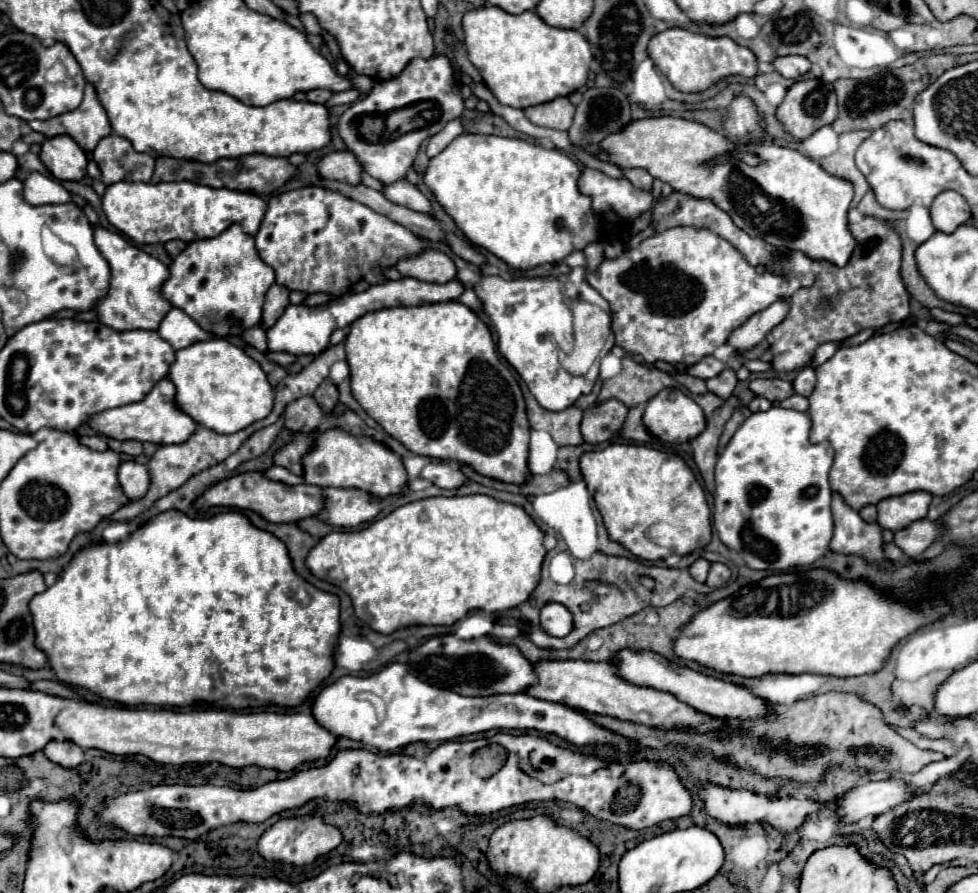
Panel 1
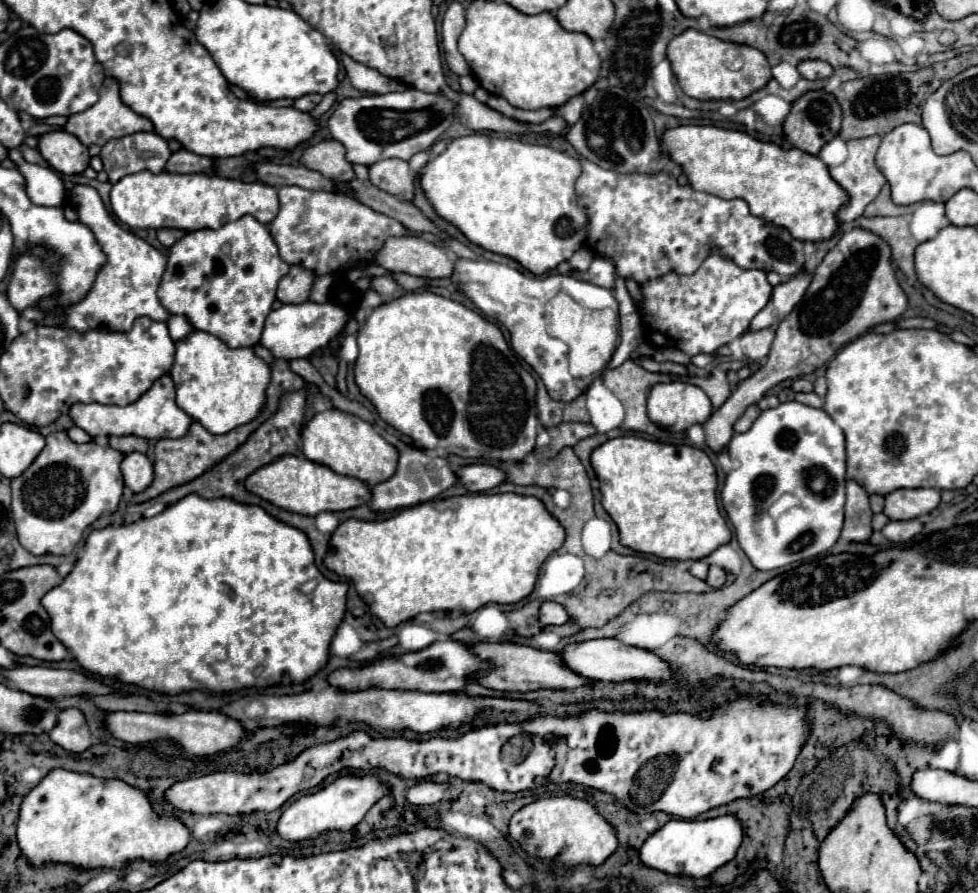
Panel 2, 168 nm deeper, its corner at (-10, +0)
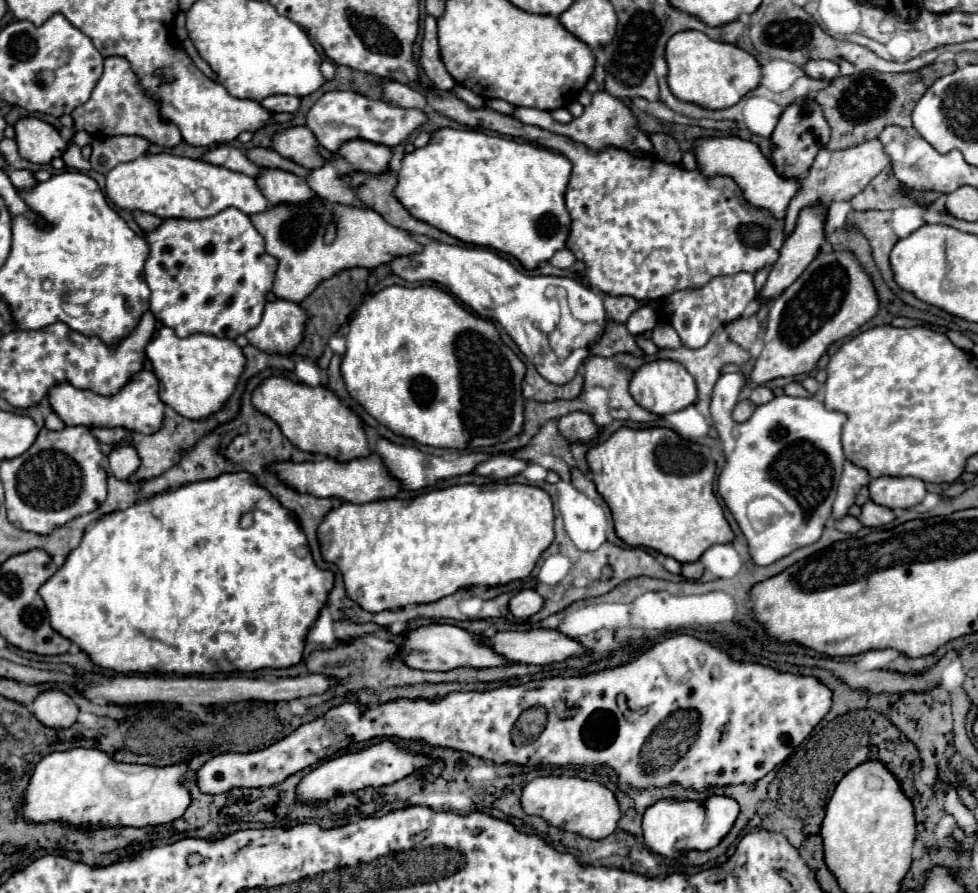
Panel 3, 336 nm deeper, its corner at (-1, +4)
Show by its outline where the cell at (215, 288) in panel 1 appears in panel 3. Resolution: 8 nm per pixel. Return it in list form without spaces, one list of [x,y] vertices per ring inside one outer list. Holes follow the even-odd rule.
[[[231,207],[207,219],[165,219],[159,229],[145,233],[145,241],[149,243],[149,257],[143,271],[145,277],[149,271],[151,313],[163,325],[175,329],[179,337],[207,333],[213,337],[235,339],[259,325],[267,293],[271,291],[273,275],[277,271],[277,261],[265,253],[265,241],[245,213]]]

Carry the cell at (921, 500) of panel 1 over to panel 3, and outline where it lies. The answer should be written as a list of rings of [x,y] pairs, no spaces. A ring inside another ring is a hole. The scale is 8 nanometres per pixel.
[[[877,477],[869,483],[871,501],[889,509],[909,509],[923,501],[925,483],[915,477]]]

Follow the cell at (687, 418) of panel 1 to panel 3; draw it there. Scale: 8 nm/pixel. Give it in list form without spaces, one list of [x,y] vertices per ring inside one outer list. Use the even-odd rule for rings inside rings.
[[[657,359],[657,361],[641,365],[631,377],[629,393],[643,409],[647,409],[655,415],[675,413],[697,401],[697,385],[695,385],[693,377],[681,363],[671,361],[671,359]]]

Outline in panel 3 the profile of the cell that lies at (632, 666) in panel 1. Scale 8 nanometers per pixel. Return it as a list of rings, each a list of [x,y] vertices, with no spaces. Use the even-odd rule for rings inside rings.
[[[541,627],[529,631],[497,631],[493,635],[485,635],[483,643],[507,661],[533,665],[565,661],[567,657],[585,653],[575,639]]]

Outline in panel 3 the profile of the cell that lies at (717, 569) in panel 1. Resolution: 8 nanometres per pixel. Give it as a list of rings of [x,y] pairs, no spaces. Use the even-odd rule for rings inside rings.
[[[693,561],[693,563],[683,563],[681,565],[681,575],[685,579],[693,579],[697,581],[703,575],[703,563],[701,561]]]

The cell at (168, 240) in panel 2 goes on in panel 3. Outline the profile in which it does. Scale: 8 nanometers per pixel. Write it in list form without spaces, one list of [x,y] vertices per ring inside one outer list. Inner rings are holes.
[[[133,211],[133,219],[135,223],[147,233],[147,231],[153,231],[155,227],[161,225],[161,219],[157,215],[151,215],[151,213],[143,213],[143,211]]]

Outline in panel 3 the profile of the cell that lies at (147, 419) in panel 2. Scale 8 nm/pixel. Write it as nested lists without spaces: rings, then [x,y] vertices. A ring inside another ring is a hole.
[[[141,369],[133,379],[129,379],[123,389],[115,395],[97,395],[89,389],[77,389],[71,383],[59,383],[49,389],[49,403],[53,411],[63,419],[65,425],[85,425],[85,427],[125,427],[137,433],[155,433],[163,425],[165,405],[157,395],[157,377],[153,371]]]

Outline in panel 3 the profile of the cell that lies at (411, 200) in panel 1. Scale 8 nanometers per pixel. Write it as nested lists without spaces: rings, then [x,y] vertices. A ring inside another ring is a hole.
[[[355,139],[355,141],[345,141],[339,147],[339,155],[343,155],[355,167],[355,171],[377,175],[387,169],[393,153],[385,145],[375,145],[371,141]]]

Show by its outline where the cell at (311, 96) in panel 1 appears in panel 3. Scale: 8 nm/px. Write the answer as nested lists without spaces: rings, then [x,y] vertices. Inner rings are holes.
[[[271,95],[261,101],[261,107],[271,113],[277,113],[277,111],[293,113],[299,109],[299,101],[301,101],[299,97],[291,97],[291,95]]]

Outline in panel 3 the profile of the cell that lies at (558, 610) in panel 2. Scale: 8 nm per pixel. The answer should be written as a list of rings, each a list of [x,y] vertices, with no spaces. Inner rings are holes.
[[[523,589],[509,601],[509,611],[519,619],[529,619],[543,607],[543,597],[535,589]]]

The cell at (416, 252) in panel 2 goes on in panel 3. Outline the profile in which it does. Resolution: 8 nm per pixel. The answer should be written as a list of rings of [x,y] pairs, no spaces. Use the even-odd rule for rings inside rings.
[[[313,197],[305,203],[277,203],[267,207],[263,213],[251,215],[251,223],[265,237],[265,249],[271,257],[279,261],[273,293],[279,299],[287,299],[293,303],[301,303],[321,281],[353,267],[375,269],[385,265],[393,257],[419,253],[421,245],[415,243],[403,229],[395,229],[375,209],[369,207],[353,207],[353,205],[331,205],[331,201],[323,201]],[[327,227],[335,227],[335,239],[325,243]],[[291,239],[313,239],[299,247],[299,243],[289,243]]]

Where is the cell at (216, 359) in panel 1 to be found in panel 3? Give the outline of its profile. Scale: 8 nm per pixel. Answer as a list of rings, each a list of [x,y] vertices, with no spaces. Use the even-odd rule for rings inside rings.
[[[161,327],[151,337],[151,341],[145,347],[145,355],[153,365],[155,377],[159,377],[159,399],[165,405],[169,405],[171,409],[175,409],[179,415],[195,419],[195,421],[213,415],[215,411],[219,411],[225,405],[225,401],[235,391],[237,379],[239,379],[239,375],[243,373],[243,367],[245,367],[245,355],[233,339],[219,339],[219,337],[203,335],[203,333],[195,333],[195,335],[181,339],[181,337],[175,335],[175,331],[171,327]]]

